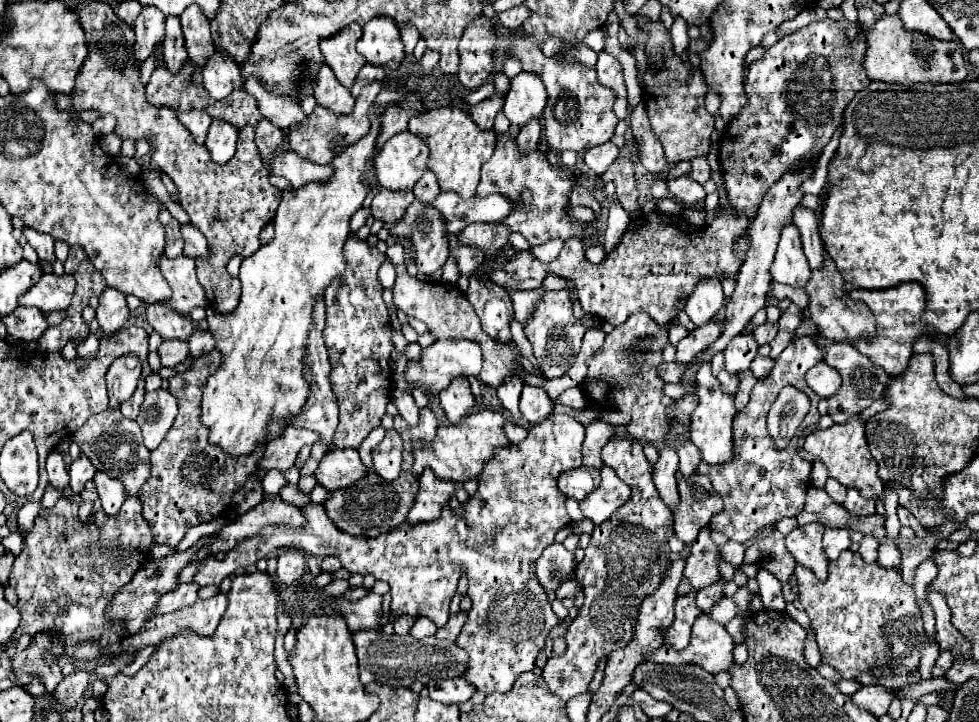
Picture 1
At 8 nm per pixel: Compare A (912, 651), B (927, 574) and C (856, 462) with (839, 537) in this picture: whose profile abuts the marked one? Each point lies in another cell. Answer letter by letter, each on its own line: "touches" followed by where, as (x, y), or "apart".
A: touches (839, 555)
B: apart
C: apart

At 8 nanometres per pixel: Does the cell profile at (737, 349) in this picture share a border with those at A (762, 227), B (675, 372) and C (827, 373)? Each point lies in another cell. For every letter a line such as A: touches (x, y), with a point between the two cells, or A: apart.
A: touches (731, 339)
B: apart
C: apart

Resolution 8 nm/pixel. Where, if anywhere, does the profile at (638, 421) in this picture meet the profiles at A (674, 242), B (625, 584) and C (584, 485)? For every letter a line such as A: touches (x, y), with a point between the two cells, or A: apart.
A: touches (634, 313)
B: touches (636, 440)
C: apart

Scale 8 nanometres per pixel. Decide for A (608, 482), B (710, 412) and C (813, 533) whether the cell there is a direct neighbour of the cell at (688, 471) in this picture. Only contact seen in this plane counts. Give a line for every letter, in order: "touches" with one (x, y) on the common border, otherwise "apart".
A: apart
B: touches (698, 448)
C: apart

